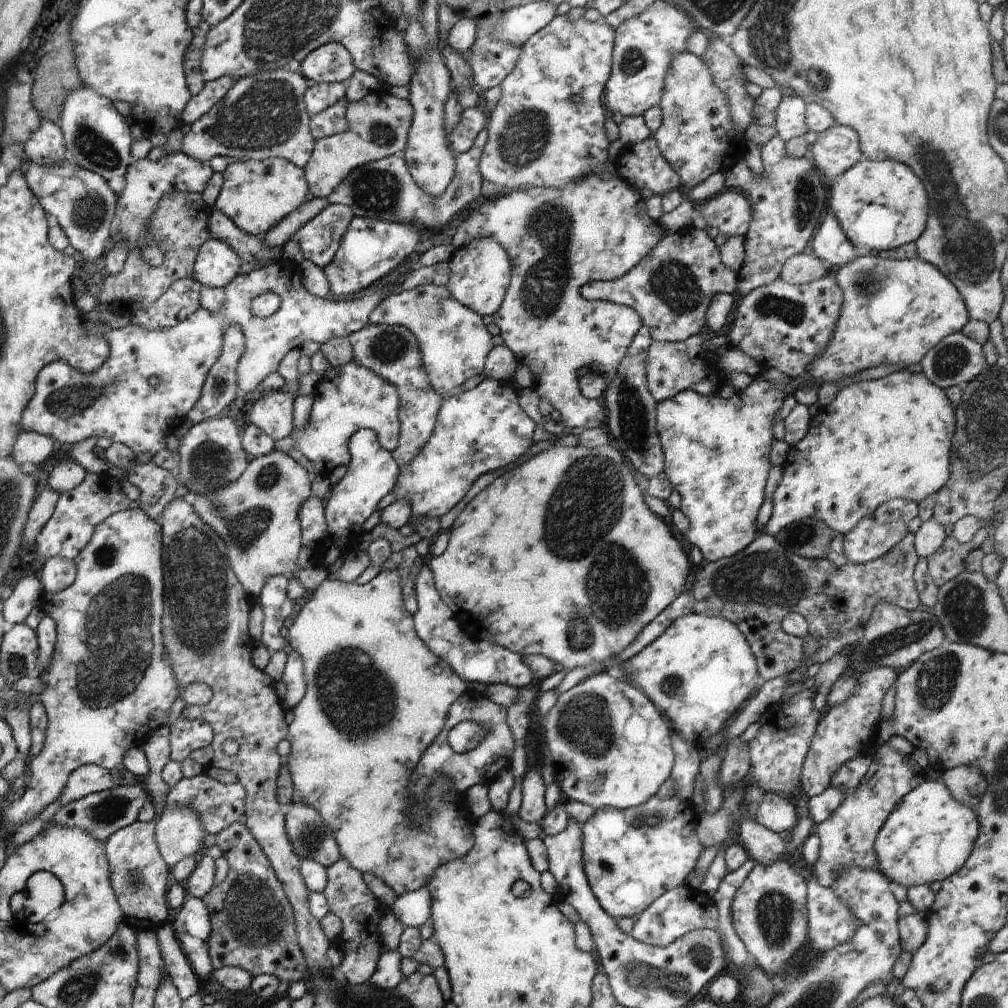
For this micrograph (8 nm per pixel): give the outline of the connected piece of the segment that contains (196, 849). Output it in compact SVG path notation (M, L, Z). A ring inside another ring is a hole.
M164 808L155 819L158 850L170 868L184 857L204 853L206 835L197 815L187 809Z

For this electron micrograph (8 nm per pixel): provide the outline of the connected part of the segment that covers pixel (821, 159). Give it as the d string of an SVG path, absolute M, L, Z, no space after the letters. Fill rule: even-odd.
M836 124L818 134L816 141L810 144L809 157L812 164L821 172L823 180L831 181L852 168L864 156L859 149L858 133L853 128Z

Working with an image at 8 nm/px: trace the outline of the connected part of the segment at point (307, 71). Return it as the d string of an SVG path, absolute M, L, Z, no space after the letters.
M326 43L300 63L301 75L320 83L342 83L356 71L349 50L340 43Z

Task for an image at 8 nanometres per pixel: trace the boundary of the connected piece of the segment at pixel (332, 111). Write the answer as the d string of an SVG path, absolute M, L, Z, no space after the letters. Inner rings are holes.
M345 98L344 101L310 116L309 129L315 140L334 136L349 127L345 117L346 102L348 100Z

